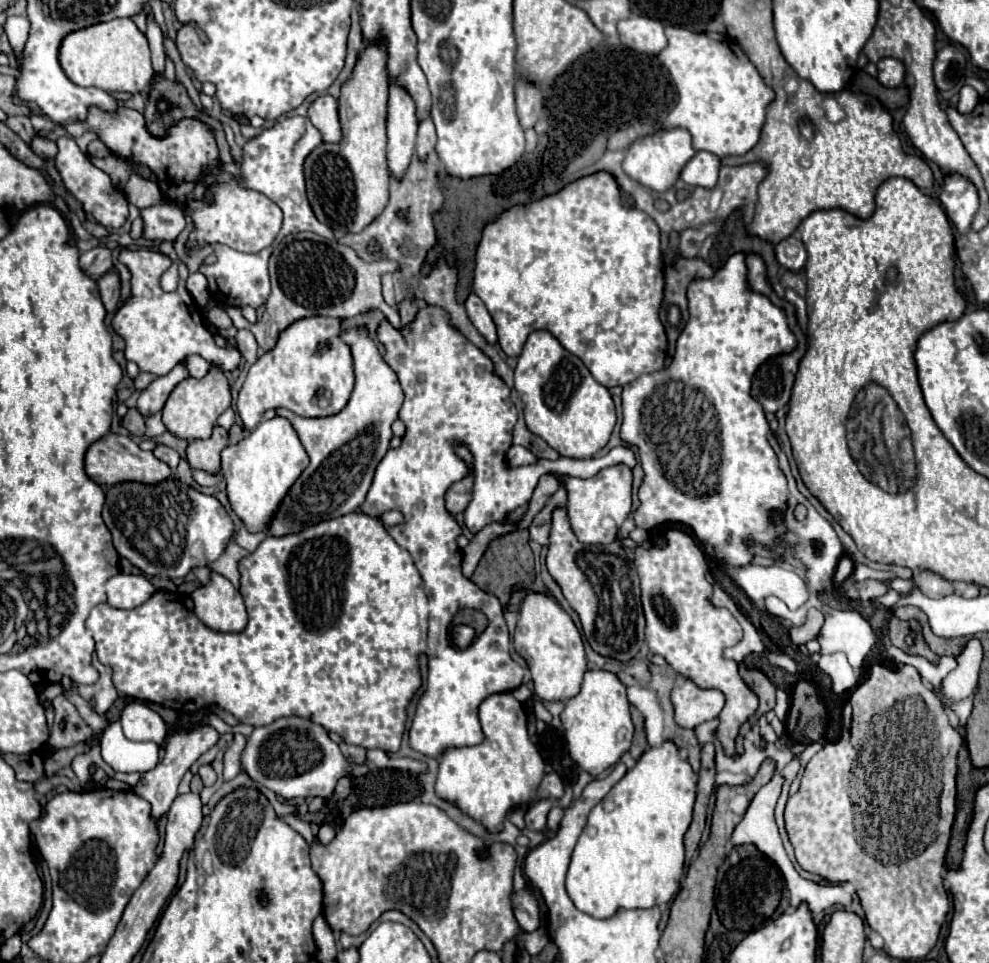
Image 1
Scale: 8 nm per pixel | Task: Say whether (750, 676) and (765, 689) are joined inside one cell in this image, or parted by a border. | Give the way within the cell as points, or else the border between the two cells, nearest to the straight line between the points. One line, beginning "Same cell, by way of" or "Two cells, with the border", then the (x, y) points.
Same cell, by way of (759, 680)

